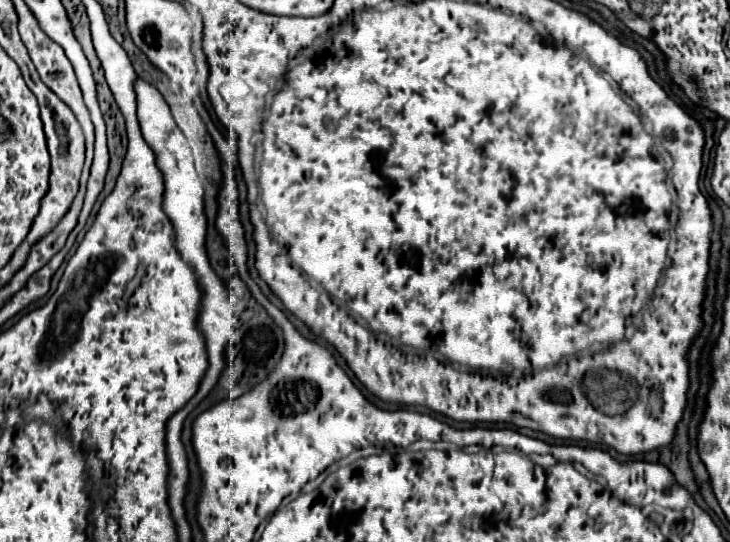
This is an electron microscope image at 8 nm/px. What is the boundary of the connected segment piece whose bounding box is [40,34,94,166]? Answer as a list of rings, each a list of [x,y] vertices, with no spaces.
[[[46,34],[42,36],[42,74],[40,74],[40,78],[50,78],[48,88],[70,106],[76,120],[80,122],[84,136],[86,136],[86,164],[90,166],[92,150],[94,150],[94,126],[90,122],[88,108],[82,100],[82,92],[74,78],[70,60],[66,58],[66,54],[60,46],[54,46],[54,42],[50,42],[50,38],[46,38]]]

